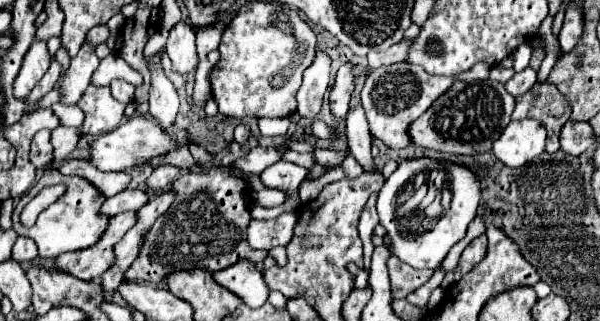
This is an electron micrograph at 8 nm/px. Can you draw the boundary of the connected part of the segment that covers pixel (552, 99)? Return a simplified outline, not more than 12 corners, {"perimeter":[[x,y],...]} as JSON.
{"perimeter":[[551,83],[517,97],[513,119],[537,119],[547,129],[547,153],[571,115]]}

